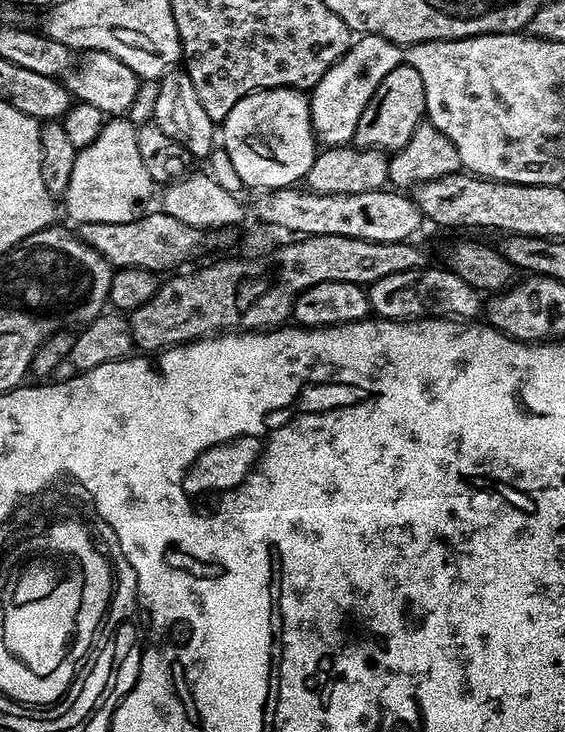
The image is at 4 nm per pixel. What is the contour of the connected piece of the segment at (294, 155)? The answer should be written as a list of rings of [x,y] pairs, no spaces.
[[[261,88],[244,96],[222,121],[222,144],[228,164],[244,184],[259,190],[290,188],[307,177],[318,155],[309,97],[294,88]]]

